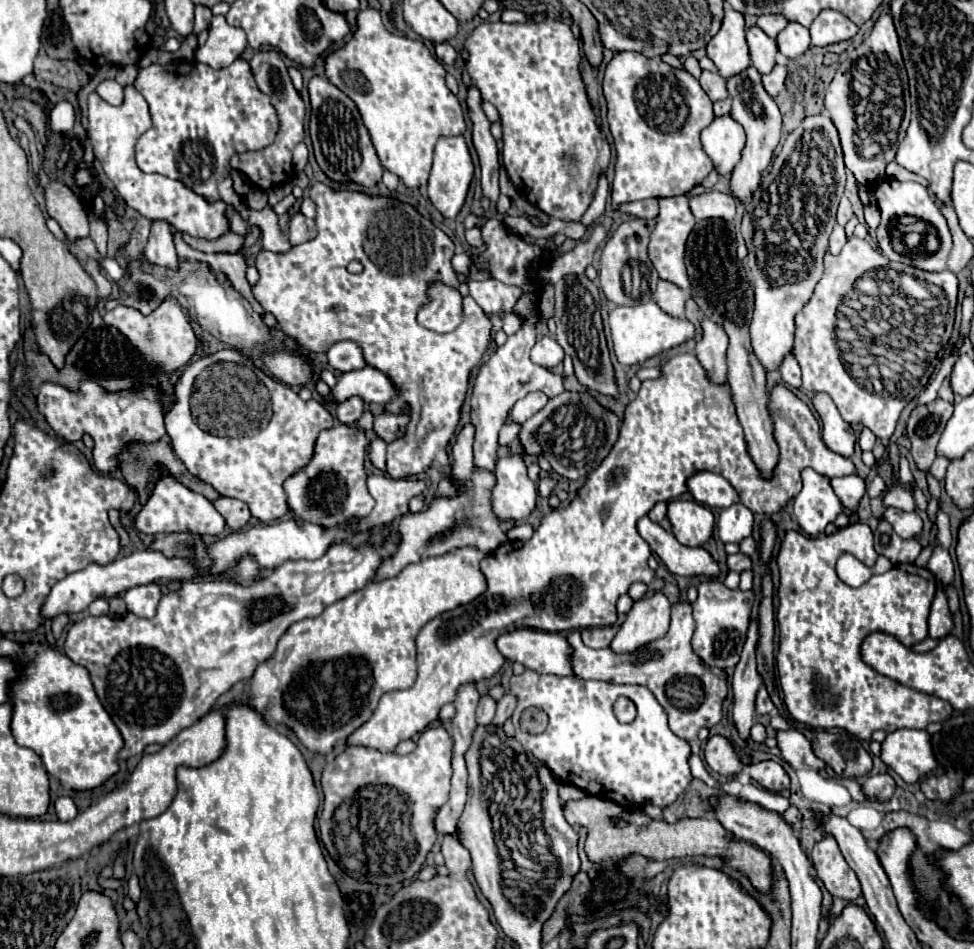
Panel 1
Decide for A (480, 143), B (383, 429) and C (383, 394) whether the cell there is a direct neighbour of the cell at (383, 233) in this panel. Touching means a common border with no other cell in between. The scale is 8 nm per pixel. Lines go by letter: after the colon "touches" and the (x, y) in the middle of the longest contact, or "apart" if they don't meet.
A: apart
B: touches (396, 437)
C: touches (382, 372)

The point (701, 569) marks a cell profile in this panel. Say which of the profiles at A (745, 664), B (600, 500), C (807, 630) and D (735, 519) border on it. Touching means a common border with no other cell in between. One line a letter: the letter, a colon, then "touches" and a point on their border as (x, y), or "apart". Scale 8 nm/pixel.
A: apart
B: touches (641, 535)
C: apart
D: apart

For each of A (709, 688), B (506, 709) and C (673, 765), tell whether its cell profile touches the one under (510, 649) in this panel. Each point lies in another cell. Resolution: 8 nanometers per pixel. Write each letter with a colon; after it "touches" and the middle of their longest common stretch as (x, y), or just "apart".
A: touches (572, 653)
B: apart
C: touches (549, 673)

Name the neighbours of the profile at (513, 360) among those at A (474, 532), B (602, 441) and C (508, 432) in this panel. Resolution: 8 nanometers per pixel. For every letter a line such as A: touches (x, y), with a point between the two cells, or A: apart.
A: touches (472, 452)
B: touches (557, 395)
C: touches (499, 432)

